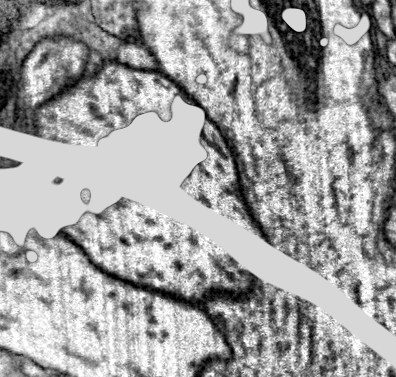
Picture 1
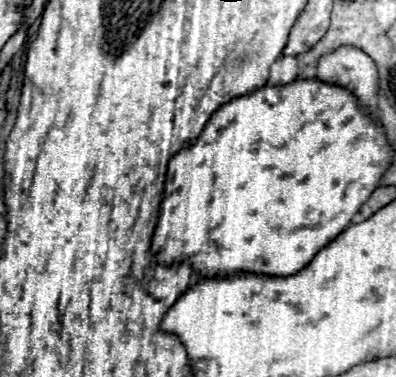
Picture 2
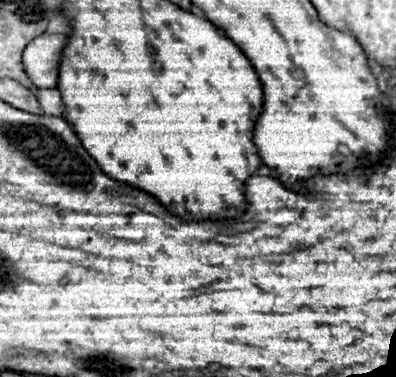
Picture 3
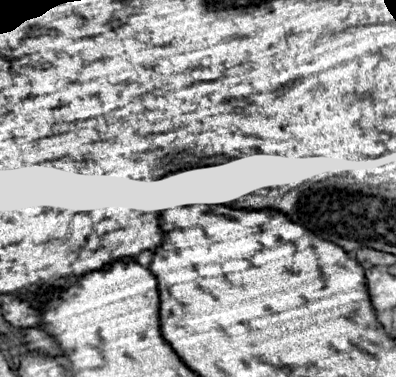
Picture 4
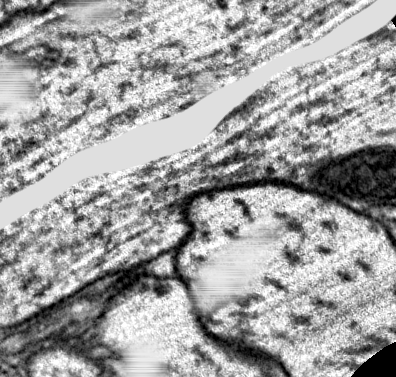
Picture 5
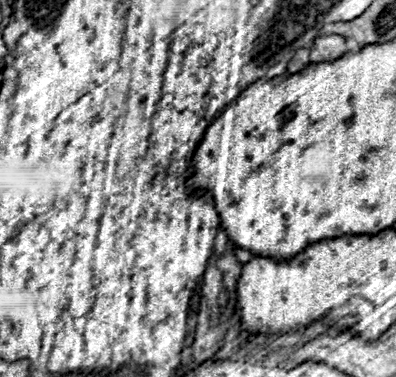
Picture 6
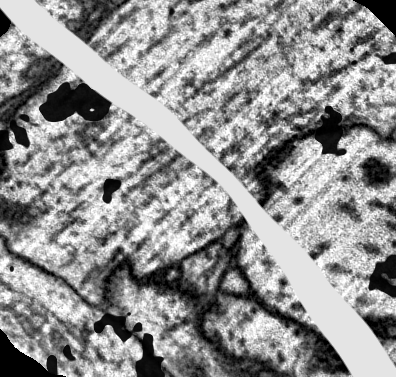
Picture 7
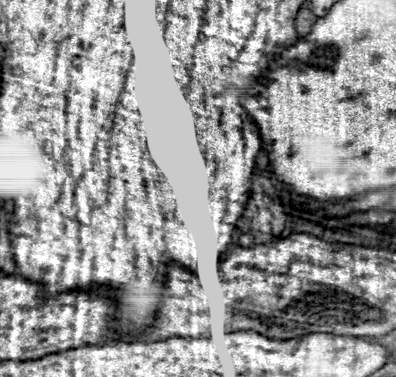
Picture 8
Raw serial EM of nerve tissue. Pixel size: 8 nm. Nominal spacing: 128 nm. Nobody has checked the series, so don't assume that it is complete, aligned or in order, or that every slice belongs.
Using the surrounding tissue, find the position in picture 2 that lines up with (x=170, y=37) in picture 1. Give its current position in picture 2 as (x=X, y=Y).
(x=239, y=62)

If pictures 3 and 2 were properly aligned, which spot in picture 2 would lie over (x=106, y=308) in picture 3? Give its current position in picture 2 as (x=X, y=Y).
(x=91, y=92)

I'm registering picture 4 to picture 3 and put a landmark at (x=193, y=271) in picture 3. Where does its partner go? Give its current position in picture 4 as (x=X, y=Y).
(x=175, y=109)

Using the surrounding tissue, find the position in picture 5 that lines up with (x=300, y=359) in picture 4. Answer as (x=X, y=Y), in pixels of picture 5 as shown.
(x=339, y=332)

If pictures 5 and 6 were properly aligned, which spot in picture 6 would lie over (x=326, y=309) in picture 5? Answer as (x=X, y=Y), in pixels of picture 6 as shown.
(x=341, y=162)

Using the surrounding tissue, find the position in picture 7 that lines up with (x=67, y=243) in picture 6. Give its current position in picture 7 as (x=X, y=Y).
(x=88, y=164)

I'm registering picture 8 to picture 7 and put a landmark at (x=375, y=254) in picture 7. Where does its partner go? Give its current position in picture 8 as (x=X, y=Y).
(x=373, y=127)

